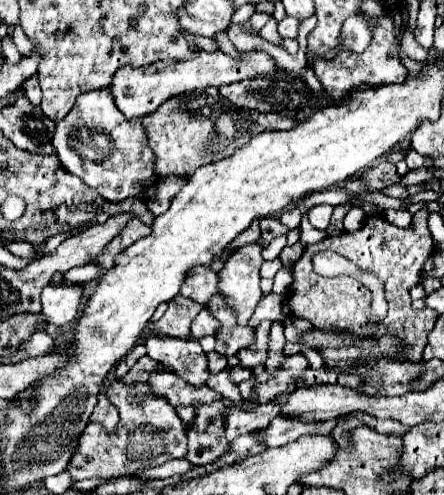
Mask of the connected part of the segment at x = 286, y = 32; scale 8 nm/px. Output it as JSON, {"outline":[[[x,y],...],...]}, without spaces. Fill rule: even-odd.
{"outline":[[[286,16],[286,18],[278,24],[278,34],[280,34],[282,38],[296,38],[296,34],[298,34],[298,26],[300,26],[300,22],[298,22],[296,18]]]}

